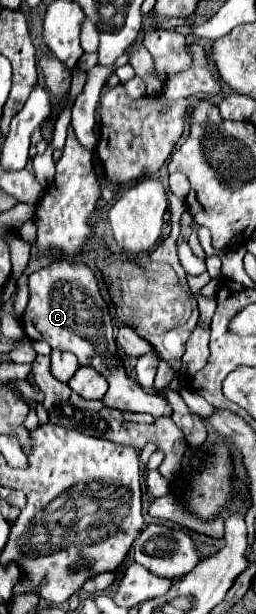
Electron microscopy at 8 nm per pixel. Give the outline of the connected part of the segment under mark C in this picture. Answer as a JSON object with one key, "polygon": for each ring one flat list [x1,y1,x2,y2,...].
{"polygon":[[65,259,29,275,29,303,23,313,23,329,35,339,47,341,53,349,75,353,79,365,97,369,97,373,101,373,109,383,109,391,103,397,107,407,151,413,153,417,171,413,171,407,163,397,157,393,145,393,137,381,127,377,113,339,109,309,101,299,95,273,85,263]]}

